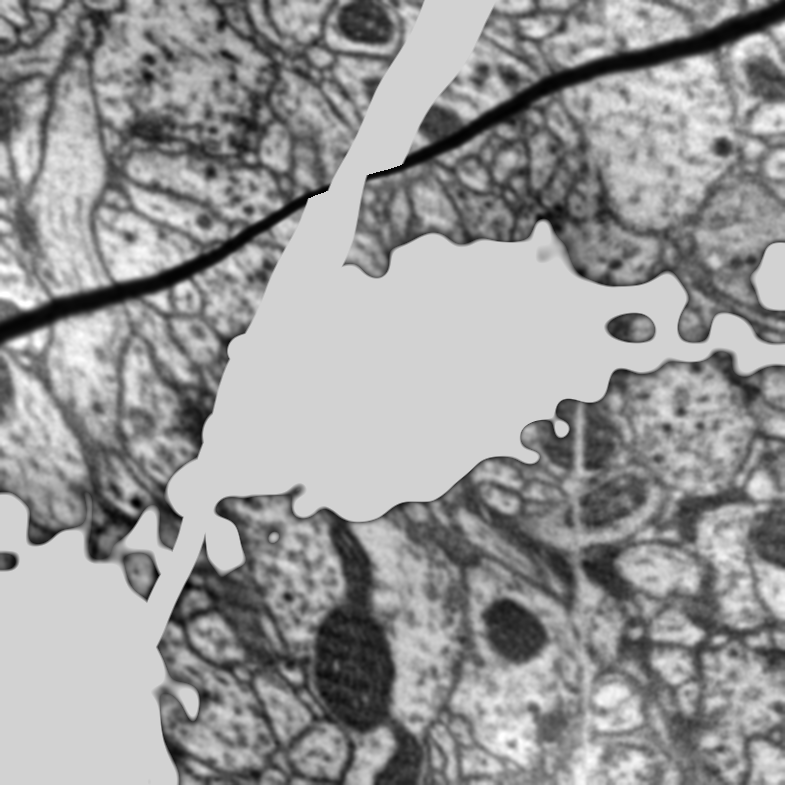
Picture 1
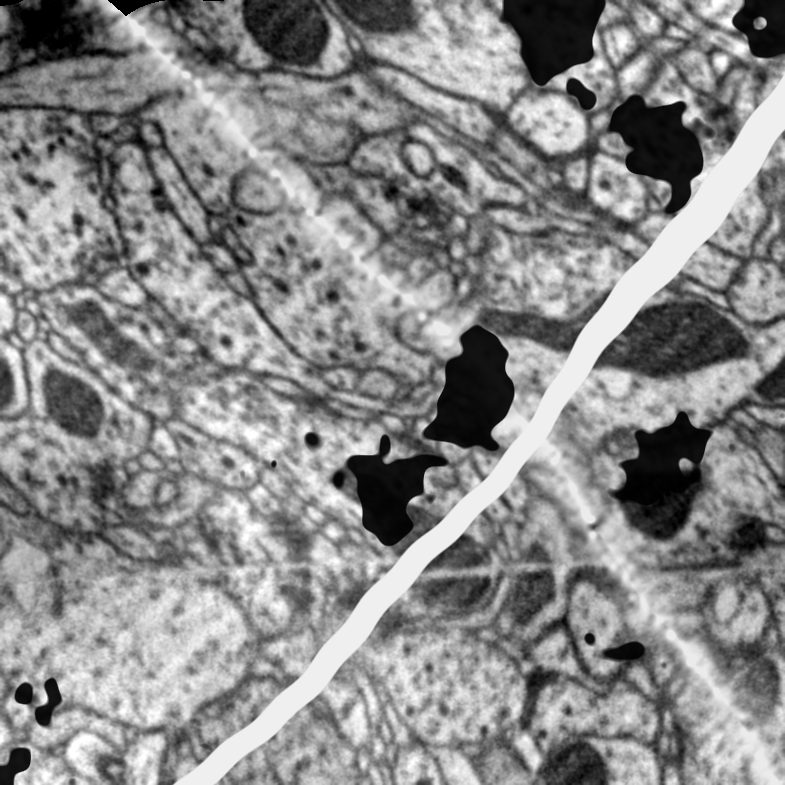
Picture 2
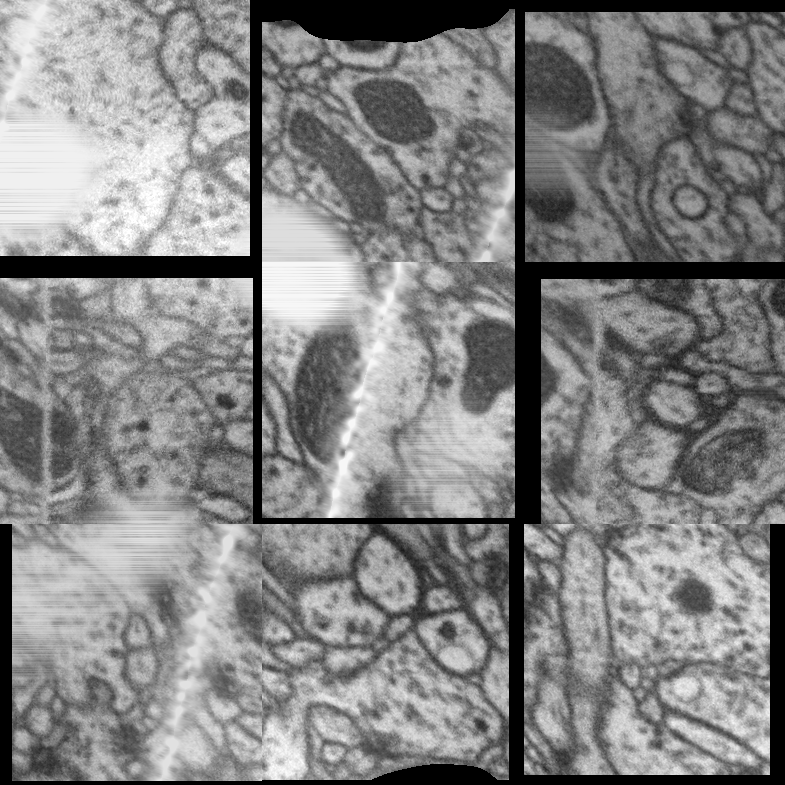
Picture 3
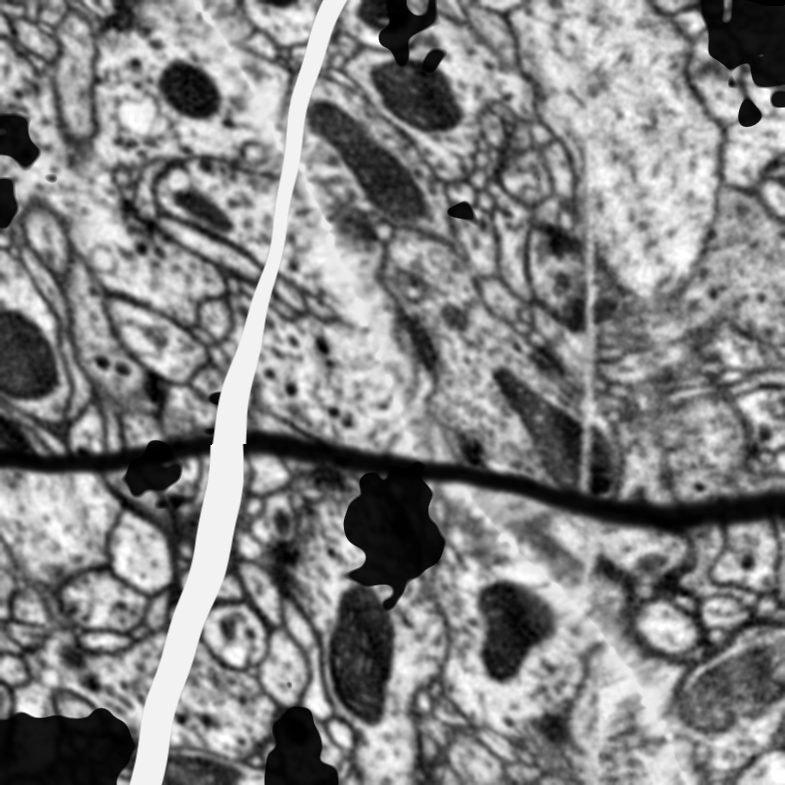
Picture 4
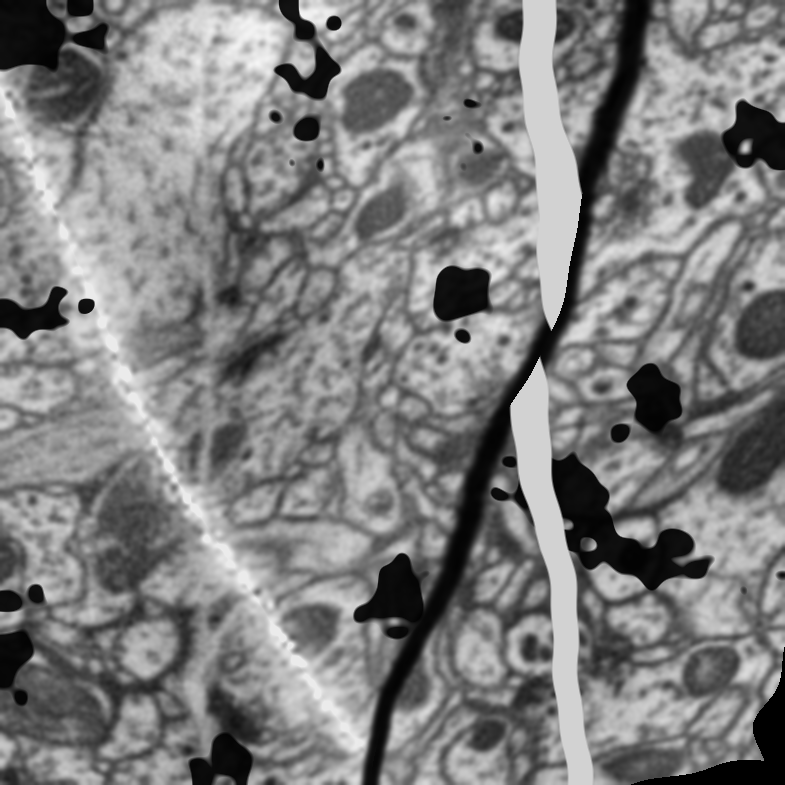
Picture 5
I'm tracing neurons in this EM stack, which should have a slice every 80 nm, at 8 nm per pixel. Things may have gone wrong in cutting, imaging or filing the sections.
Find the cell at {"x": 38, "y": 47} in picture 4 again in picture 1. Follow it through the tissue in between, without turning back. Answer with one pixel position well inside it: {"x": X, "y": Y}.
{"x": 7, "y": 4}

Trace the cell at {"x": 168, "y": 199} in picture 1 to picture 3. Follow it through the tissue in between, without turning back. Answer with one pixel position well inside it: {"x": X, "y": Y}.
{"x": 704, "y": 737}

